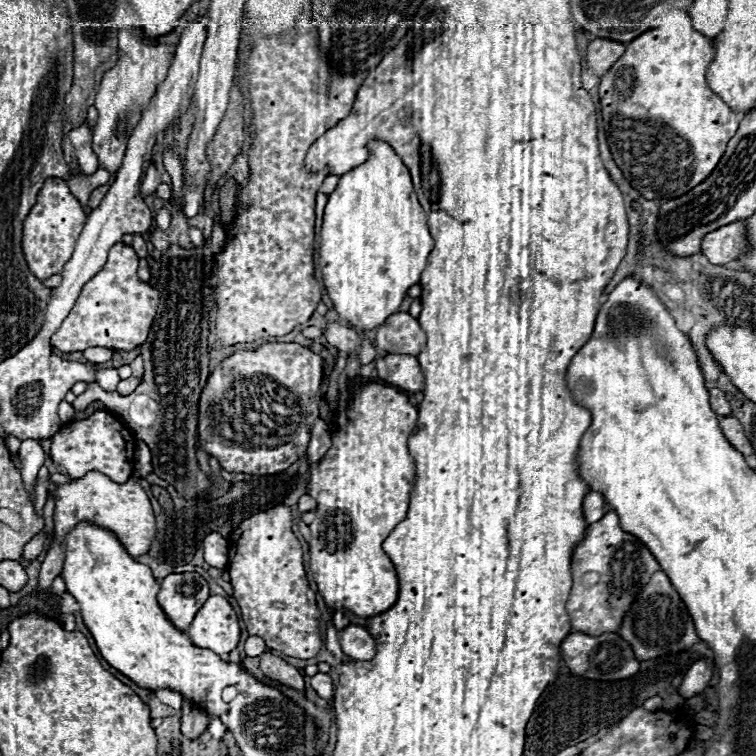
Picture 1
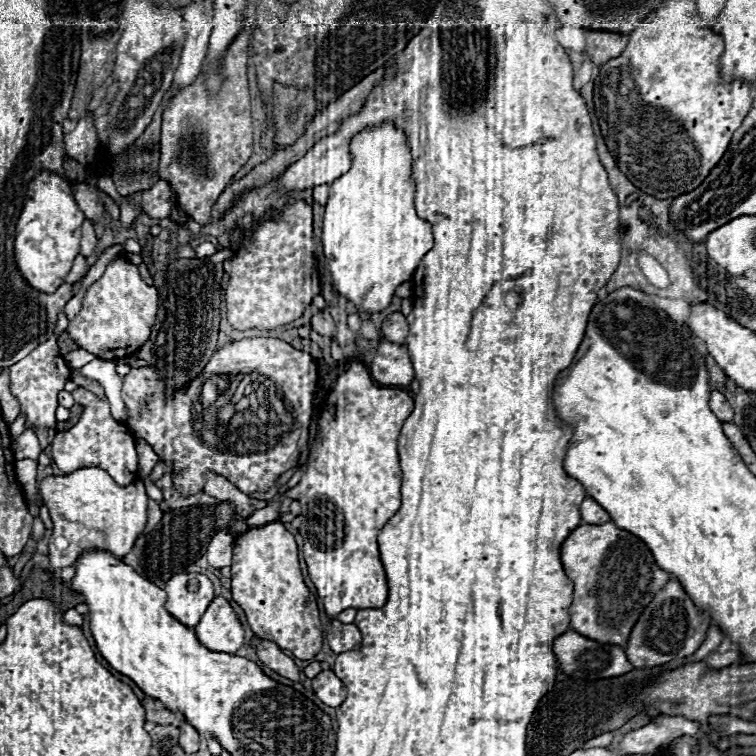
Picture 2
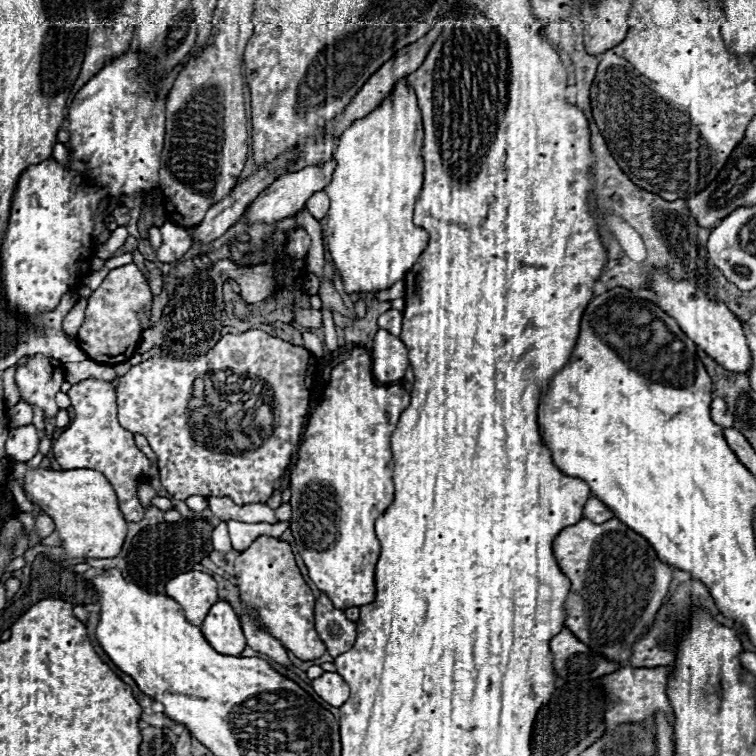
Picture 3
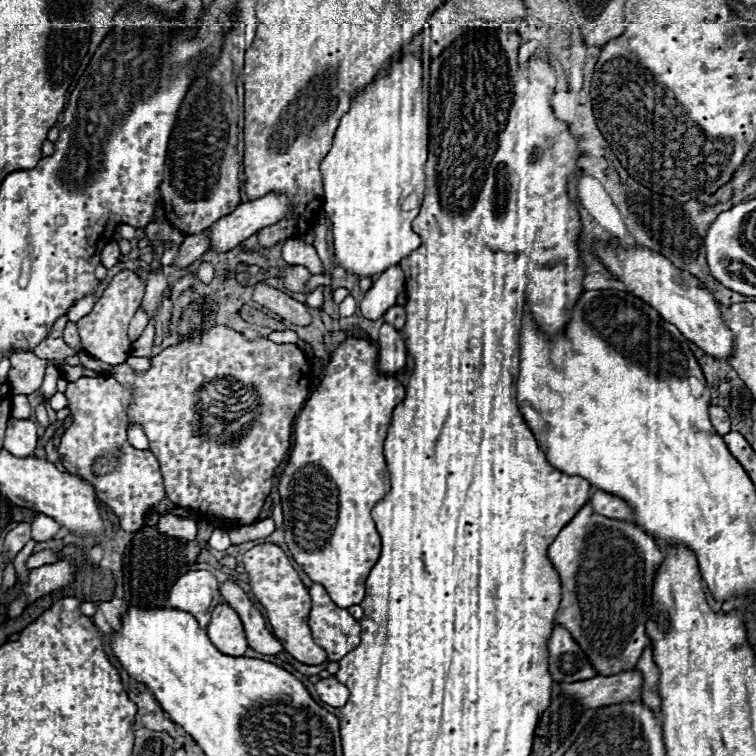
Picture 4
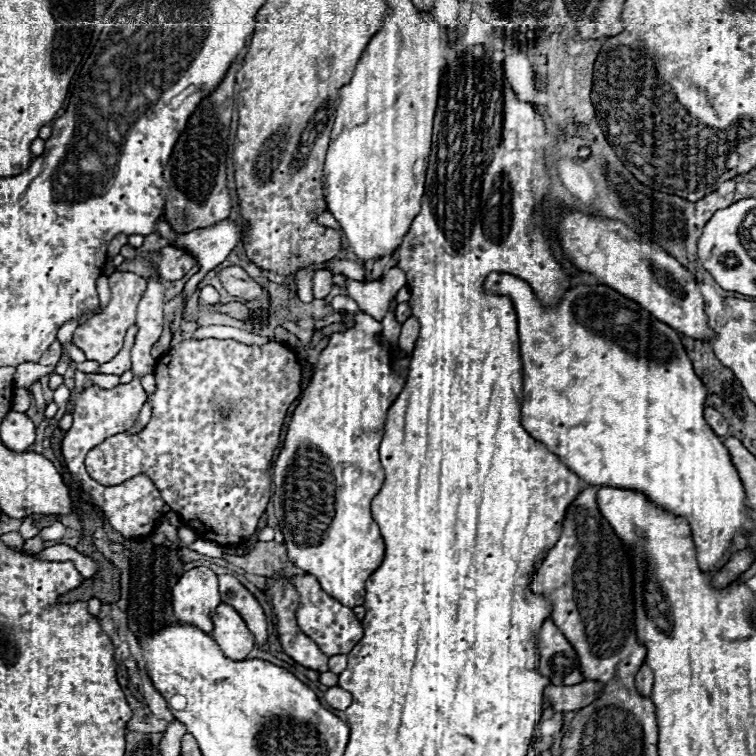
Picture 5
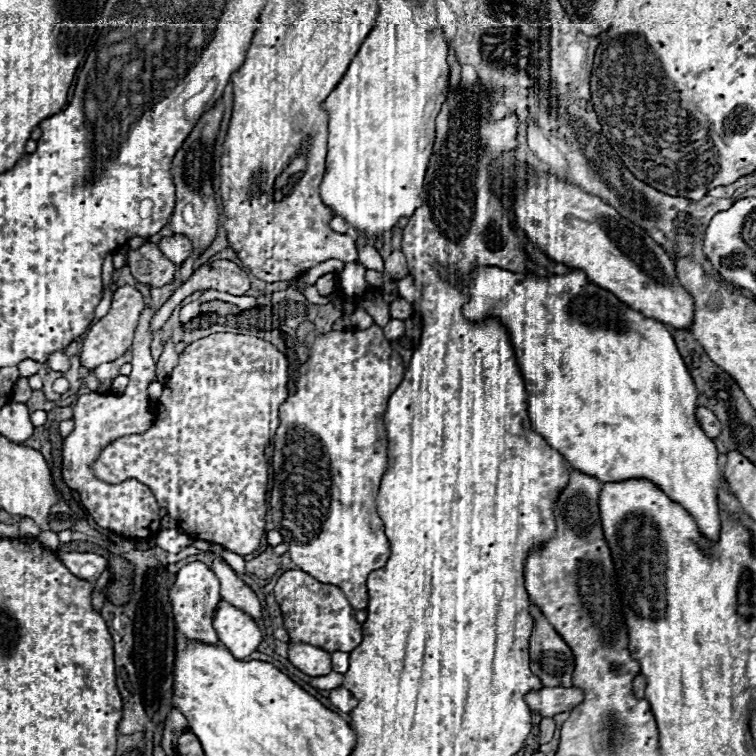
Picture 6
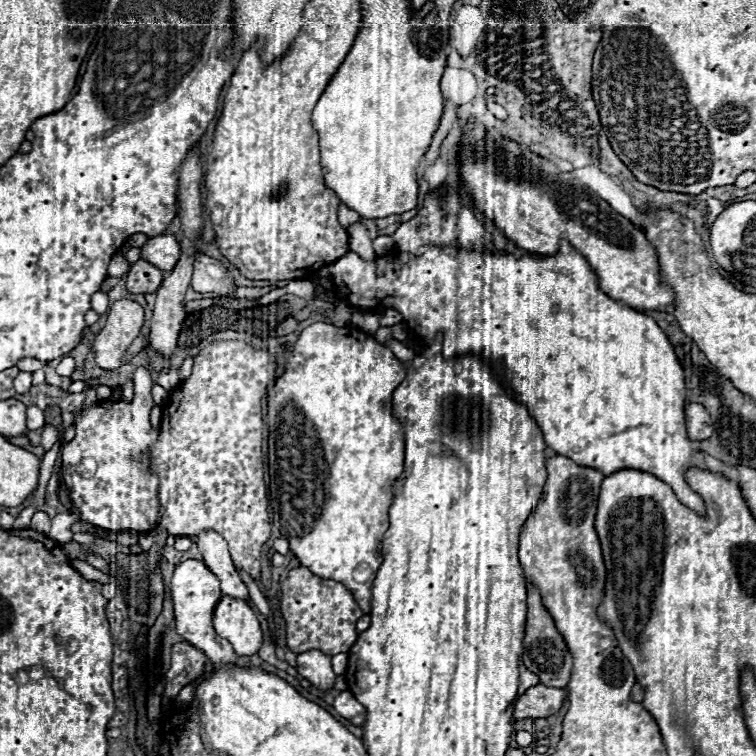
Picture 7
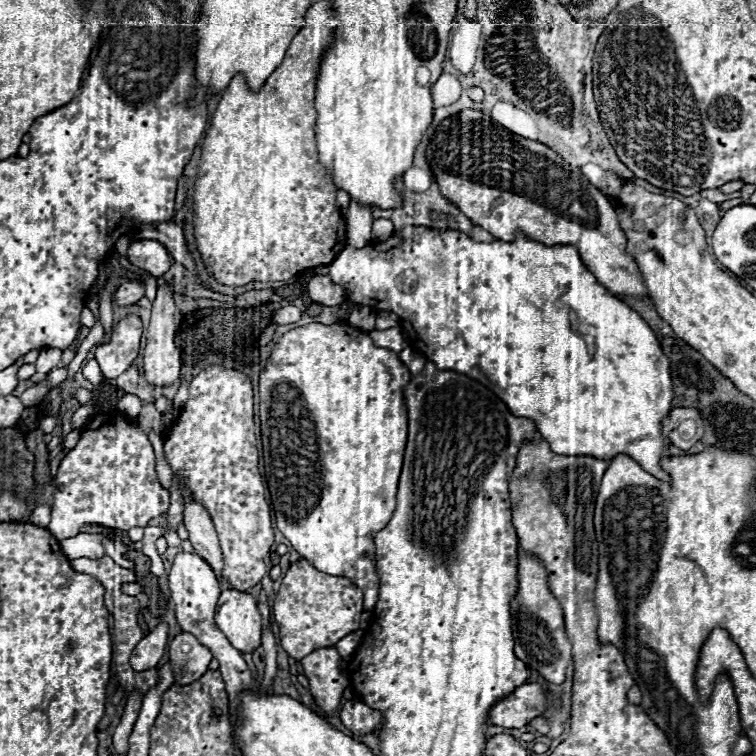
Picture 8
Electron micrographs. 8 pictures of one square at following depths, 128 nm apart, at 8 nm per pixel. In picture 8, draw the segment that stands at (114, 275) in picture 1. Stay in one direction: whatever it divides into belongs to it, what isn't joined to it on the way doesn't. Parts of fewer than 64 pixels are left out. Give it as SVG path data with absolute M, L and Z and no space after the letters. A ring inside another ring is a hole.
M128 314L114 324L112 332L96 348L96 360L106 378L118 378L132 366L138 356L140 336L142 320L136 314Z

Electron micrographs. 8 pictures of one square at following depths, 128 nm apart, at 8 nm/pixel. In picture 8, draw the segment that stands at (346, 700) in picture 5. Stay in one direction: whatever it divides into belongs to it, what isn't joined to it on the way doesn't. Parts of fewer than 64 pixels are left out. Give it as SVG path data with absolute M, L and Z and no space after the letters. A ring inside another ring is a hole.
M344 702L340 708L340 718L354 734L372 734L382 724L380 712L368 708L362 702Z

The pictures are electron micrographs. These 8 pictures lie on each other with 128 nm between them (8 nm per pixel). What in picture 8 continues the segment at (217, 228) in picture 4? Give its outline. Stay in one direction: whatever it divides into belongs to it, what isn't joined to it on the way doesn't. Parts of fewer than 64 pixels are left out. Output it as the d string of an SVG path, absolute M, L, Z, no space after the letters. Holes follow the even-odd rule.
M138 240L128 248L128 260L160 278L170 270L170 254L158 240Z

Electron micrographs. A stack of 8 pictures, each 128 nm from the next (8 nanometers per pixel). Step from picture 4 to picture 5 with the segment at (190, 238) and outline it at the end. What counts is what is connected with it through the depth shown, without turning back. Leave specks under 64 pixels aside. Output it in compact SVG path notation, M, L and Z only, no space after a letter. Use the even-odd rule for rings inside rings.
M166 246L152 258L152 264L158 268L162 280L180 280L196 264L196 258L182 248Z

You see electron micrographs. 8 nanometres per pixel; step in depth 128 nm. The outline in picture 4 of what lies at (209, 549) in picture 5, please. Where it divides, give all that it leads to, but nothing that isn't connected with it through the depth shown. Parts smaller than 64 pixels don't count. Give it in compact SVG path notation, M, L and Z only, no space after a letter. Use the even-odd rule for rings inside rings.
M166 514L160 518L158 522L158 530L182 540L194 540L196 538L196 522L190 518L182 518L182 516L174 516L174 514Z

